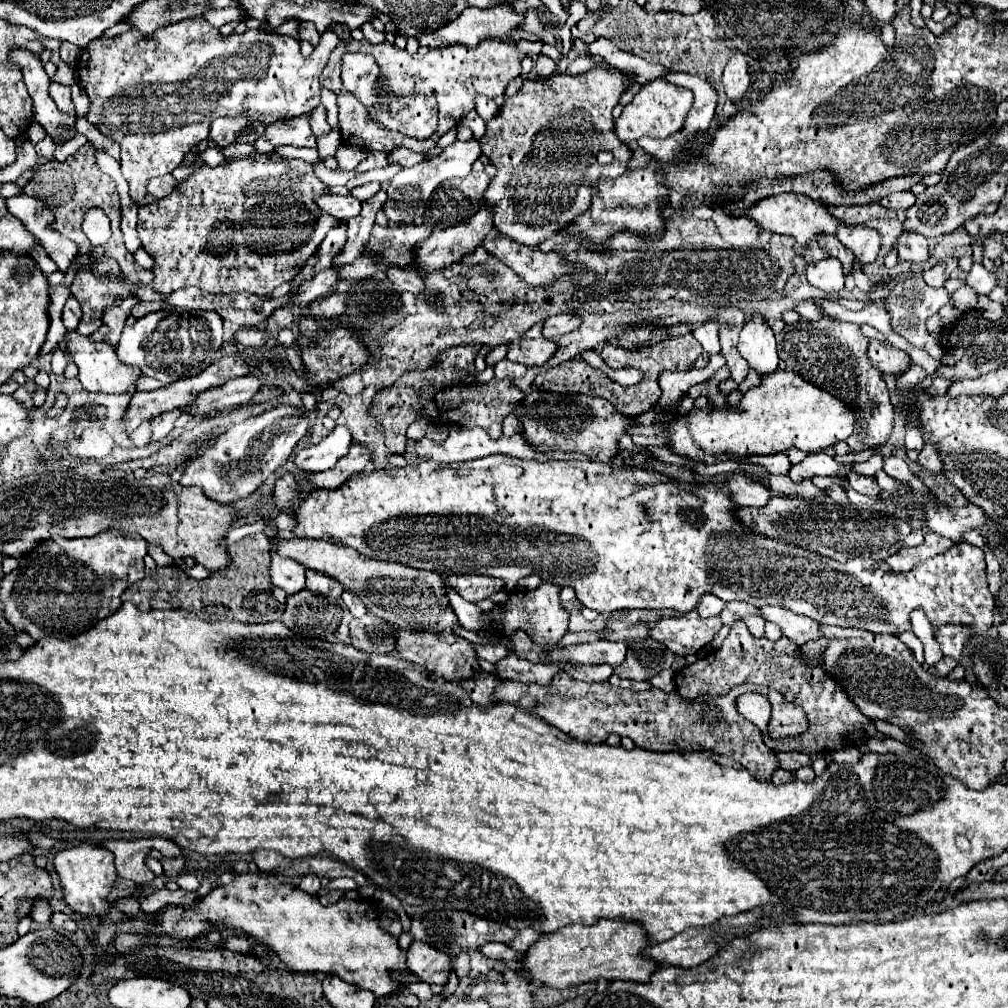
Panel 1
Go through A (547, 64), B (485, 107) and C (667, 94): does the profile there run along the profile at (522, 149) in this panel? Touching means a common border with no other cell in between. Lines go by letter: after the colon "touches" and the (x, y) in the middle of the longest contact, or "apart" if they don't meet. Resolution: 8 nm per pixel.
A: touches (544, 80)
B: touches (495, 115)
C: touches (617, 135)

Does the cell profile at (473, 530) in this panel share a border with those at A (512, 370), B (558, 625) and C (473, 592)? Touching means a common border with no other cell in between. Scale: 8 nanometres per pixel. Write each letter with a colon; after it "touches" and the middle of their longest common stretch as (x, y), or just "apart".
A: apart
B: touches (552, 583)
C: touches (480, 574)

